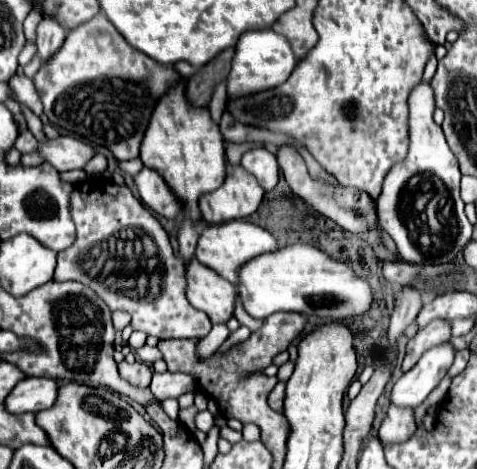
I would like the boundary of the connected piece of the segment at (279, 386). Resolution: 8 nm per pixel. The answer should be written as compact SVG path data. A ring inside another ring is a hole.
M276 383L276 387L268 393L268 405L274 411L282 411L282 403L284 403L284 383Z

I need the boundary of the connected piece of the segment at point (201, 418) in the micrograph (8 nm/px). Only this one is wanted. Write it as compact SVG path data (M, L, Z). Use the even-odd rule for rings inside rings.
M207 409L197 415L197 429L203 432L209 432L214 426L214 416Z

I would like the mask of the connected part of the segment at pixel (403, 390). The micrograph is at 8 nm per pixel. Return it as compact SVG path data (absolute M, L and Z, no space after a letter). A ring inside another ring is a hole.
M450 343L428 349L420 361L406 371L392 387L392 403L398 407L420 407L428 395L438 387L448 367L454 361L454 349Z

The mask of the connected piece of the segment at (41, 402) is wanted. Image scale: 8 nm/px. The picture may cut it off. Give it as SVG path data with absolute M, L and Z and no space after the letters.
M26 377L22 379L12 393L8 395L6 409L10 413L38 413L42 409L48 409L56 403L58 395L58 381L52 377Z

